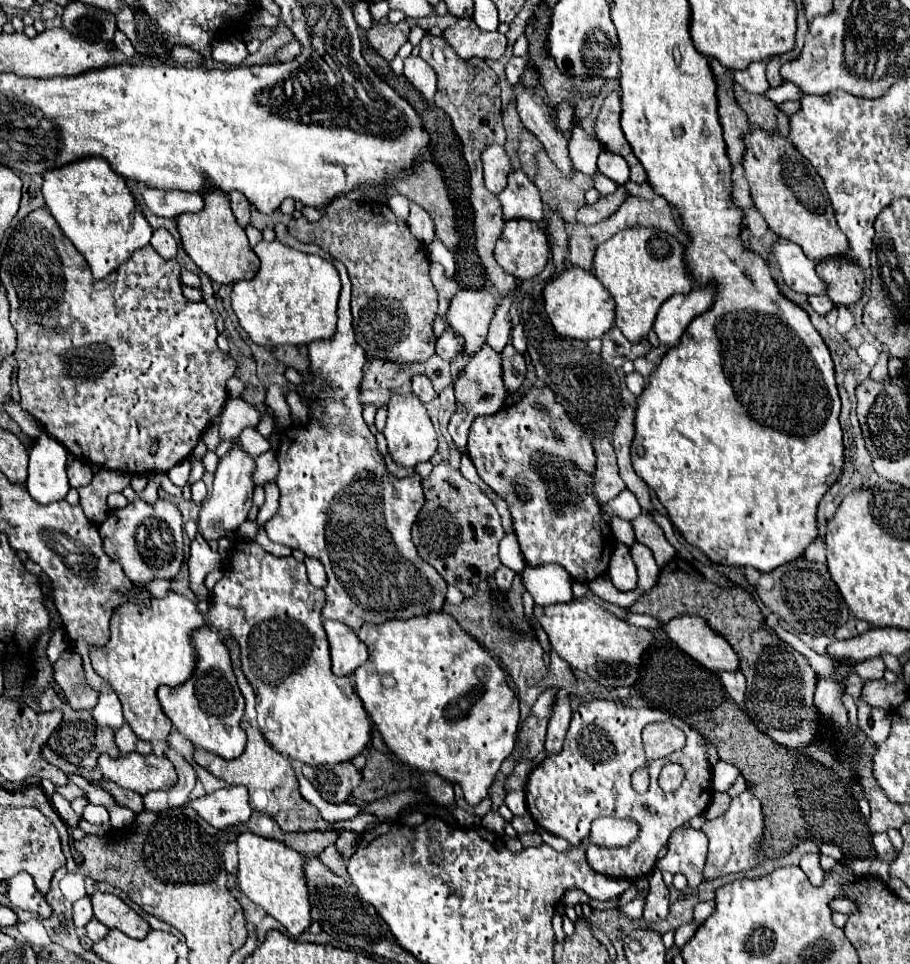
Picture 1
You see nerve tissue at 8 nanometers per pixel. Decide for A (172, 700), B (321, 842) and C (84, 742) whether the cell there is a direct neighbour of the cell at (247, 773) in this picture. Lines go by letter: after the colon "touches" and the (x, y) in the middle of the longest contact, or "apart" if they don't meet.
A: touches (227, 758)
B: touches (313, 830)
C: apart

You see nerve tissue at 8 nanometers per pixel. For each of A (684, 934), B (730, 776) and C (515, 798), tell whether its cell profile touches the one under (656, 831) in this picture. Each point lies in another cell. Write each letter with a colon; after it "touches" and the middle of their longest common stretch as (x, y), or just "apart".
A: apart
B: touches (711, 777)
C: touches (525, 802)

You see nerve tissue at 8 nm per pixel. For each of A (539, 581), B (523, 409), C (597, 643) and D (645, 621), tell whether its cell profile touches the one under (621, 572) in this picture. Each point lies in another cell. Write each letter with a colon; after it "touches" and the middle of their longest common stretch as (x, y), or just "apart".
A: apart
B: touches (610, 557)
C: apart
D: apart

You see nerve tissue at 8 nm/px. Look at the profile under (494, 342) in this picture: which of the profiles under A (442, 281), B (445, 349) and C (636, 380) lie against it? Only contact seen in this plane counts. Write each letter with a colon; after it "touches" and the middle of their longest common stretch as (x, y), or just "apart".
A: apart
B: apart
C: apart

